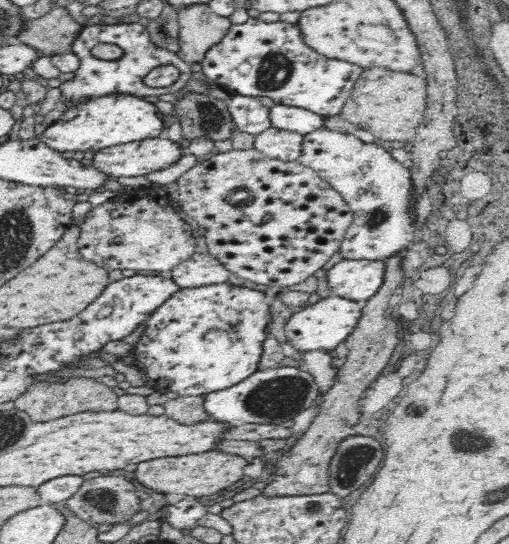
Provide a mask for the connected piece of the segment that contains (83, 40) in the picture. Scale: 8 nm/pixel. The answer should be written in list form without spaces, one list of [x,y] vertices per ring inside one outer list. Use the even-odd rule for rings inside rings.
[[[114,24],[104,26],[83,26],[81,35],[75,39],[72,53],[75,53],[80,59],[80,66],[75,71],[75,77],[72,80],[64,81],[58,87],[61,92],[61,99],[57,103],[57,107],[61,110],[66,110],[81,101],[89,101],[93,97],[107,97],[118,94],[127,96],[159,96],[166,94],[175,94],[191,79],[190,64],[185,63],[174,51],[161,48],[151,40],[149,30],[141,24]],[[99,43],[111,43],[122,49],[123,54],[117,61],[105,61],[95,58],[91,54],[91,49]],[[163,65],[172,65],[179,70],[179,79],[165,87],[151,87],[145,84],[145,77]]]

